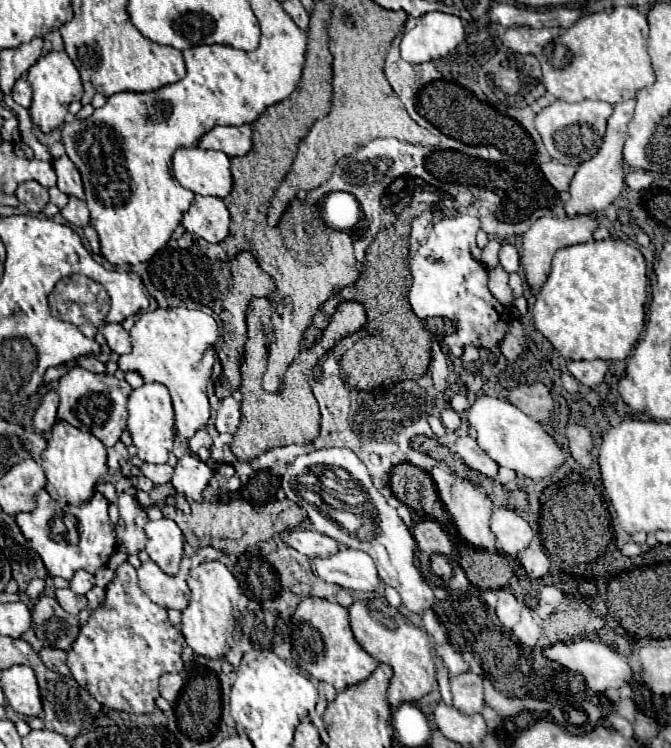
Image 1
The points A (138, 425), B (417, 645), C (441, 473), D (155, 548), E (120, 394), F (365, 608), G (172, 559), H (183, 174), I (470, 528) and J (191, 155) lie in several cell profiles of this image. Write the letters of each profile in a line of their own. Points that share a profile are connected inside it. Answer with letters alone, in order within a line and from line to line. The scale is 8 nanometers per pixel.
A
B F
C I
D G
E
H J

